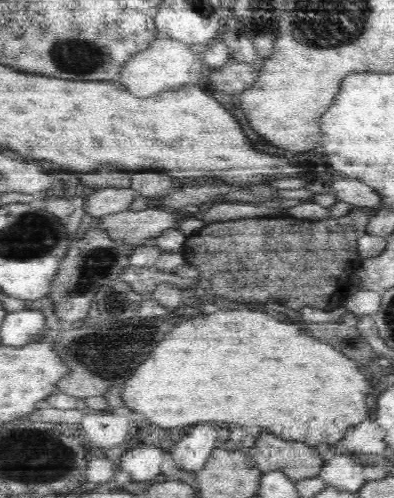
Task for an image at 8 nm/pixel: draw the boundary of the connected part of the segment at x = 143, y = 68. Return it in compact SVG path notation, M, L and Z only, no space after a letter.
M159 38L150 44L148 50L132 56L132 60L126 62L126 66L120 72L120 82L126 90L130 90L132 94L146 98L146 96L154 96L162 90L176 90L184 84L198 80L200 76L208 74L210 68L200 60L186 44L170 40L170 38Z

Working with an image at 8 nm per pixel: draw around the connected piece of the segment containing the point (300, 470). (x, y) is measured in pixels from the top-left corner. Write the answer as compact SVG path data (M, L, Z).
M274 434L257 436L255 442L251 450L258 450L258 454L266 456L266 468L263 469L280 470L295 482L318 477L325 464L315 447L306 443L276 438Z

